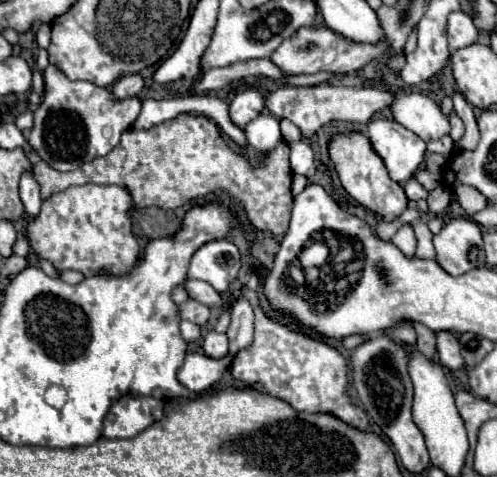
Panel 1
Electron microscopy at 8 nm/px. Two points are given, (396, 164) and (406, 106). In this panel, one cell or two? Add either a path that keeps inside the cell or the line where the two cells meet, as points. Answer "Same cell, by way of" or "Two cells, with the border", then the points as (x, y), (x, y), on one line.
Two cells, with the border (395, 120), (403, 125), (403, 127), (409, 129), (409, 131), (419, 135), (426, 142)

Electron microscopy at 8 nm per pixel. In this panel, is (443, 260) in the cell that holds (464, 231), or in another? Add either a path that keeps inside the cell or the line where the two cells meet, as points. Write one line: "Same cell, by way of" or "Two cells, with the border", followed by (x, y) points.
Same cell, by way of (460, 251)

